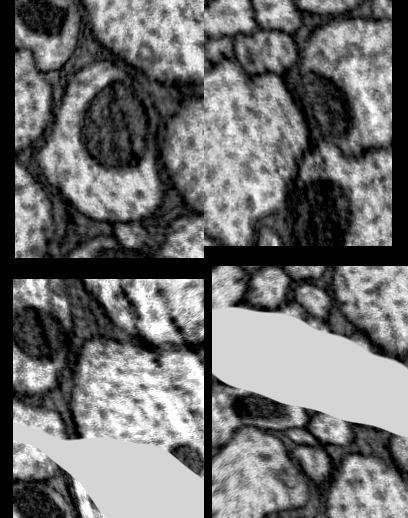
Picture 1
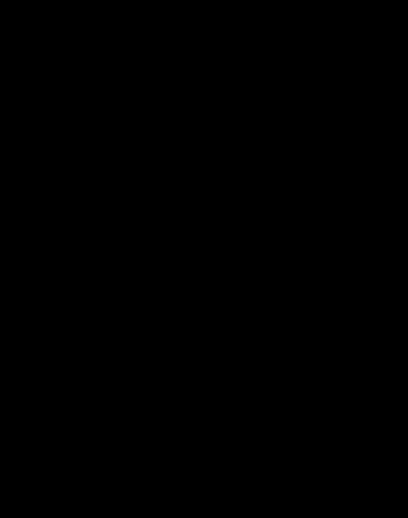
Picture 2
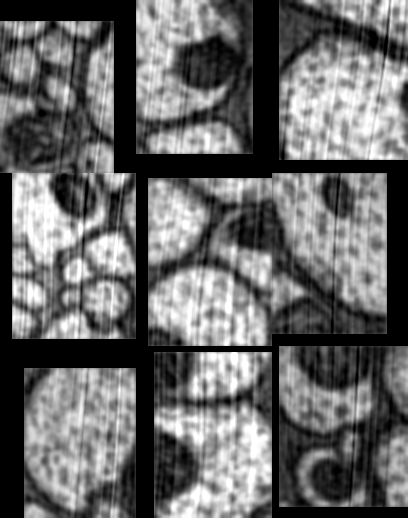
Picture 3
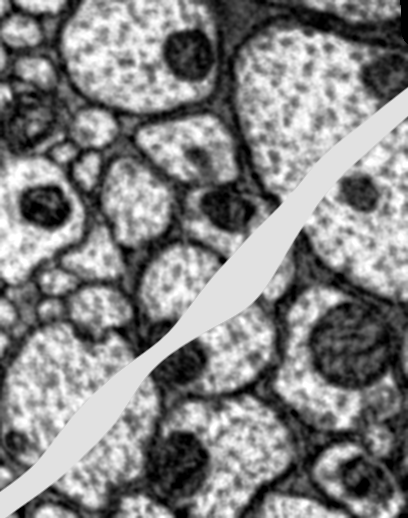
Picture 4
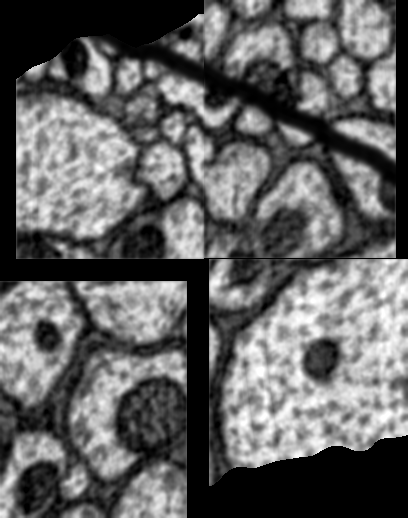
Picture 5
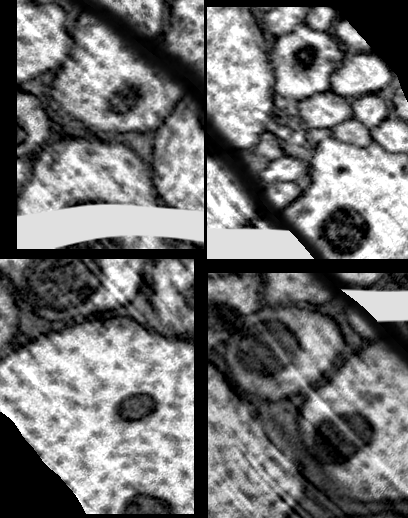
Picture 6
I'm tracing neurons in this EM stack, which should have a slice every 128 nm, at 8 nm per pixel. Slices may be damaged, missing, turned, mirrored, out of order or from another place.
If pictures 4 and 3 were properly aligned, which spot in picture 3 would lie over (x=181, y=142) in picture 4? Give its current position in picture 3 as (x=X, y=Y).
(x=189, y=146)

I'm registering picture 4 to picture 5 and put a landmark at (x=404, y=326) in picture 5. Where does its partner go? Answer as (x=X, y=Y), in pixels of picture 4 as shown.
(x=324, y=88)

